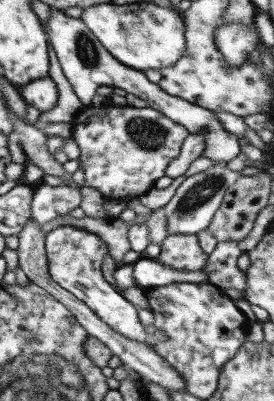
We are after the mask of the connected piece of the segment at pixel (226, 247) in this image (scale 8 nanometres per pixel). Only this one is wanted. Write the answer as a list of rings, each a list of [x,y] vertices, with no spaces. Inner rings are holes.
[[[240,241],[218,242],[203,272],[209,275],[208,283],[221,290],[234,288],[245,293],[246,273],[237,267],[237,258],[241,256]]]

